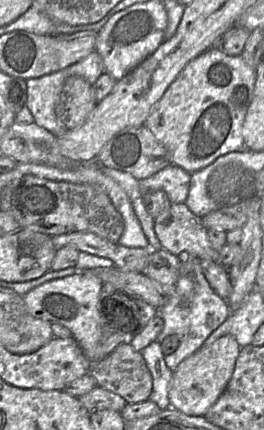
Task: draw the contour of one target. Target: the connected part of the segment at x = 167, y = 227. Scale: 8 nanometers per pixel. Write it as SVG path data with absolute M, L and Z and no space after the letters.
M185 203L171 204L168 222L154 222L154 230L164 250L179 257L197 257L220 263L220 256L209 241L207 229L201 218L193 214Z

